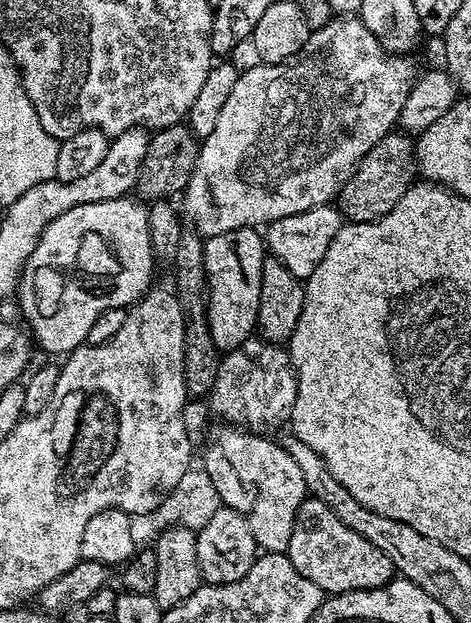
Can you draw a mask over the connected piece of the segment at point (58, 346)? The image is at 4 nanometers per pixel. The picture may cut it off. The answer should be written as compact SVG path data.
M111 199L66 209L62 217L54 217L46 225L38 245L34 245L34 253L30 253L20 272L18 284L20 311L28 322L27 330L35 346L41 352L52 357L64 357L85 346L90 325L94 325L101 313L106 313L106 309L131 308L153 286L152 270L158 267L158 263L152 254L148 207L133 199Z

